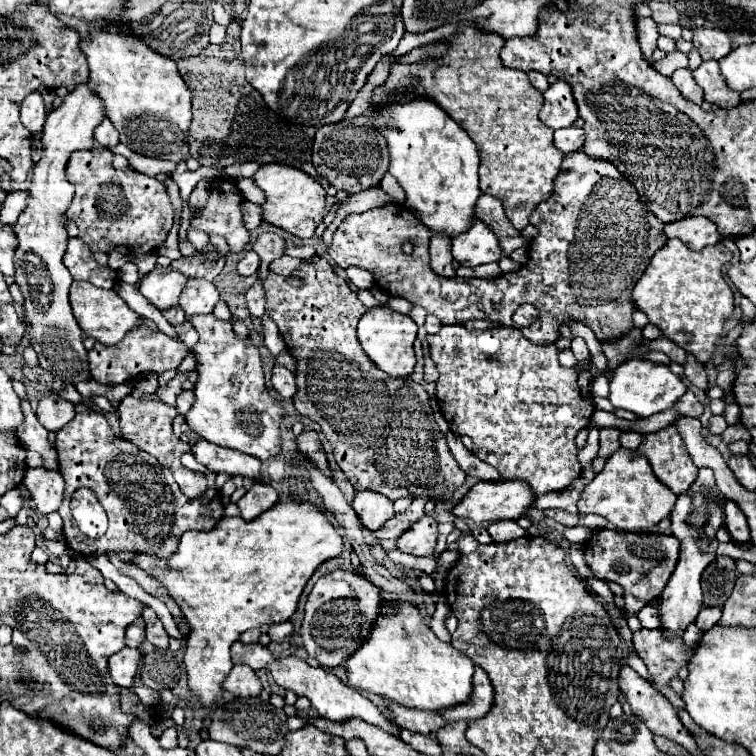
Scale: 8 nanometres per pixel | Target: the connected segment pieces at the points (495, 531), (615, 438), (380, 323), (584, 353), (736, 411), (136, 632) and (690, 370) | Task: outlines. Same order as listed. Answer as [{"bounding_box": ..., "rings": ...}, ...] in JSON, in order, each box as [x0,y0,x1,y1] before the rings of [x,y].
[{"bounding_box":[488,520,528,542],"rings":[[[514,520],[492,522],[492,524],[488,526],[488,534],[490,534],[492,542],[512,542],[514,538],[528,536],[528,532],[526,532],[524,528],[520,528]]]},{"bounding_box":[600,426,622,456],"rings":[[[616,426],[610,428],[600,428],[600,456],[612,456],[614,450],[620,448],[620,434],[622,430]]]},{"bounding_box":[358,308,416,376],"rings":[[[374,308],[368,310],[360,322],[358,322],[358,340],[364,348],[364,352],[370,356],[370,360],[384,370],[390,376],[410,376],[416,366],[416,354],[414,354],[414,340],[416,340],[416,324],[398,312],[392,312],[390,308]]]},{"bounding_box":[572,338,590,363],"rings":[[[574,338],[574,340],[572,340],[572,352],[574,352],[578,363],[586,361],[590,356],[588,346],[582,338]]]},{"bounding_box":[722,394,740,424],"rings":[[[726,394],[722,396],[722,400],[726,402],[726,408],[724,408],[724,418],[726,418],[726,424],[736,424],[738,422],[738,416],[740,416],[740,408],[734,406],[734,402],[728,402],[726,400]]]},{"bounding_box":[126,618,144,648],"rings":[[[138,618],[136,622],[132,622],[128,628],[126,628],[126,646],[130,648],[140,648],[140,644],[144,642],[144,622],[142,618]]]},{"bounding_box":[684,354,708,388],"rings":[[[688,354],[688,360],[684,364],[684,376],[690,380],[690,384],[694,384],[698,388],[708,388],[706,370],[704,370],[704,366],[692,354]]]}]

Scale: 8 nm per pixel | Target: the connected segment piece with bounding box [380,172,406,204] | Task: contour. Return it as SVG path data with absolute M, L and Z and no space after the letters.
M389 172L384 175L380 186L386 193L389 194L389 196L393 199L393 202L397 204L403 204L405 202L406 196L403 188Z

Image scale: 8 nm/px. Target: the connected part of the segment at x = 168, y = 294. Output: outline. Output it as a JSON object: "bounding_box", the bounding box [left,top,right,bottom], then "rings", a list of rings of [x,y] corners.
{"bounding_box":[140,266,188,310],"rings":[[[156,266],[150,274],[146,274],[140,280],[140,292],[158,310],[166,310],[178,304],[178,296],[186,282],[188,282],[186,274],[170,266]]]}

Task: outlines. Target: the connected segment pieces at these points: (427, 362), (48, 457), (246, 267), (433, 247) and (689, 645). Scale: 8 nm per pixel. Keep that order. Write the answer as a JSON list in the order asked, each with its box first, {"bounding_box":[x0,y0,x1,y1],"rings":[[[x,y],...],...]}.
[{"bounding_box":[423,342,438,382],"rings":[[[424,342],[423,346],[423,359],[424,359],[424,378],[428,380],[428,382],[436,382],[438,380],[438,370],[436,370],[436,366],[434,366],[434,362],[430,360],[429,348],[426,342]]]},{"bounding_box":[16,400,58,470],"rings":[[[22,400],[20,404],[22,404],[22,414],[26,416],[26,420],[22,422],[22,428],[18,428],[18,432],[16,432],[18,440],[22,442],[22,446],[26,450],[38,450],[38,454],[44,456],[44,468],[58,470],[56,452],[48,444],[48,430],[38,422],[28,400]]]},{"bounding_box":[238,250,260,276],"rings":[[[246,250],[246,252],[242,254],[240,262],[238,262],[238,272],[240,272],[242,276],[250,276],[250,274],[254,274],[254,272],[258,270],[258,266],[260,266],[258,254],[256,254],[254,250]]]},{"bounding_box":[430,234,456,278],"rings":[[[432,234],[430,240],[430,266],[438,276],[454,278],[456,270],[452,268],[452,254],[450,254],[452,240],[440,234]]]},{"bounding_box":[683,623,702,650],"rings":[[[695,623],[690,624],[683,634],[683,640],[686,650],[696,649],[702,638],[702,632],[698,630]]]}]

